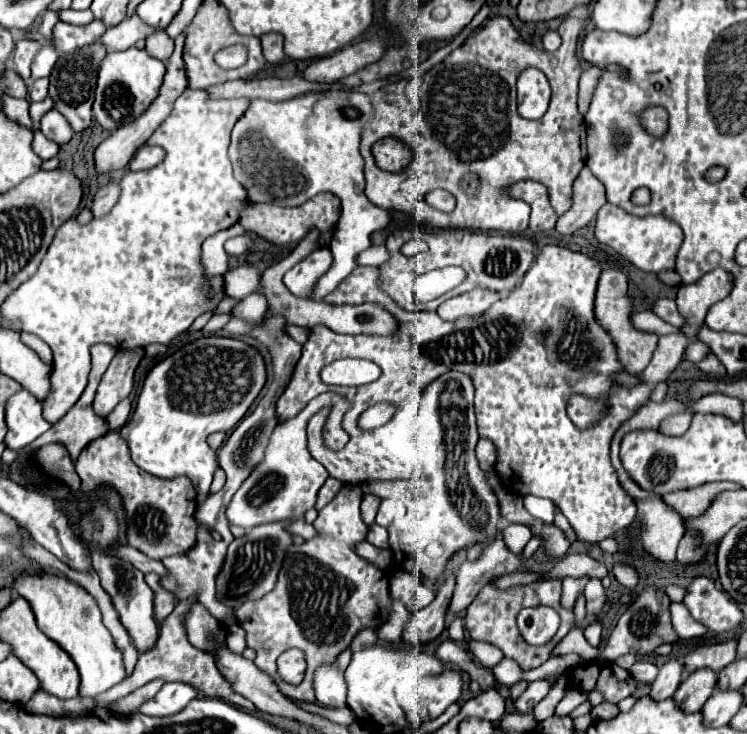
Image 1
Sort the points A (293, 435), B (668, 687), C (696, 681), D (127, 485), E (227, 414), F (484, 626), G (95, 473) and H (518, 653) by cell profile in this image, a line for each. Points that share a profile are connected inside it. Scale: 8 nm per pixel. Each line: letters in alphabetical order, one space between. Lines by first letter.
A
B
C
D G
E
F H

